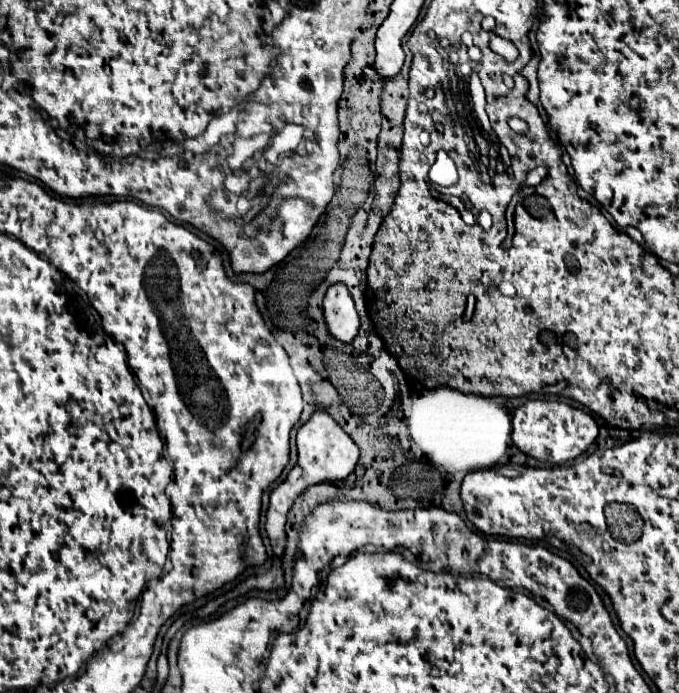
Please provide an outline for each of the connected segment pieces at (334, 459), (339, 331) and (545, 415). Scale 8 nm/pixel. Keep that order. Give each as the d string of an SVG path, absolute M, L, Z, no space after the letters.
M317 410L311 416L311 420L299 428L299 432L297 432L297 450L299 450L297 468L293 468L287 474L287 478L283 480L283 484L279 484L271 492L271 502L269 502L269 510L267 510L267 522L265 522L267 536L273 544L273 552L279 560L283 558L283 552L285 552L285 546L287 546L285 522L287 522L287 514L289 514L295 498L299 494L303 494L313 484L343 480L347 474L353 472L353 468L359 460L357 444L343 432L343 428L325 410Z
M335 284L327 290L323 300L323 318L333 338L343 344L353 342L359 330L359 316L345 284Z
M529 400L527 404L519 406L517 412L513 414L513 444L537 458L537 460L551 460L553 464L567 462L583 454L597 438L597 424L595 420L569 404L563 402L541 402L541 400Z

